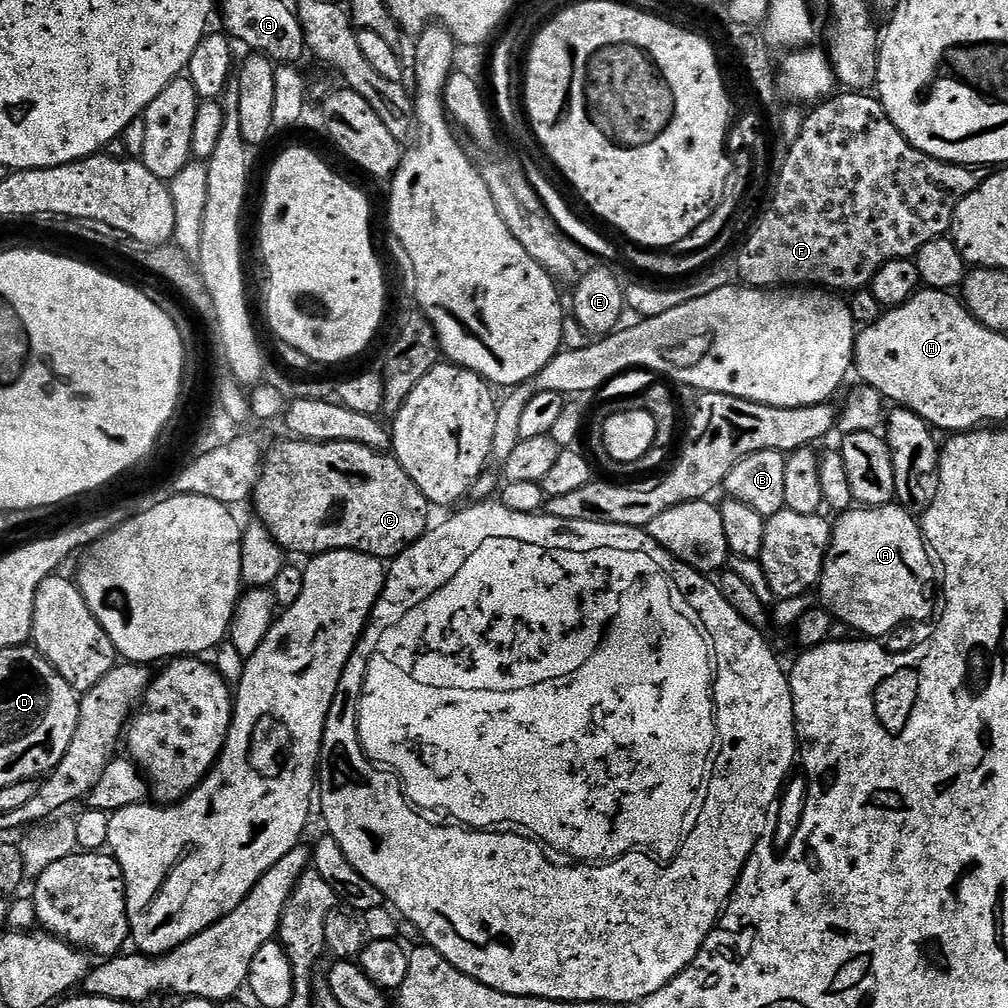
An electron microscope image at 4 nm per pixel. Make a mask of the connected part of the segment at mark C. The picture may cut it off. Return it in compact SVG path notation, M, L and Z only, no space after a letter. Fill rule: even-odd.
M284 438L281 444L267 449L254 493L259 523L268 529L285 553L301 552L304 558L324 552L350 550L385 562L402 555L430 527L428 499L414 486L410 474L402 470L395 456L375 452L358 442L315 444Z

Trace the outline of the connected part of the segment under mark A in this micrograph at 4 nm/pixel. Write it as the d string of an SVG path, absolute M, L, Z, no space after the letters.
M893 502L880 508L853 506L837 520L818 583L822 607L864 638L884 638L903 624L930 619L938 568L917 517Z

